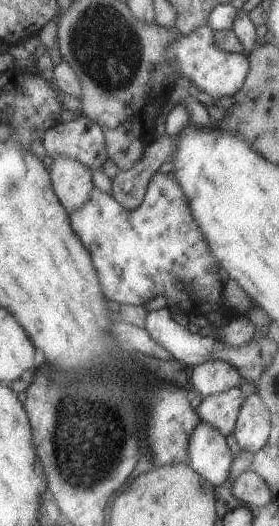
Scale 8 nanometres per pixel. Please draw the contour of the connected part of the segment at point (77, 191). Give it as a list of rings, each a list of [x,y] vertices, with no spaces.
[[[56,157],[47,170],[54,195],[66,213],[84,205],[84,202],[90,197],[90,191],[94,189],[89,169],[86,169],[76,159]]]

